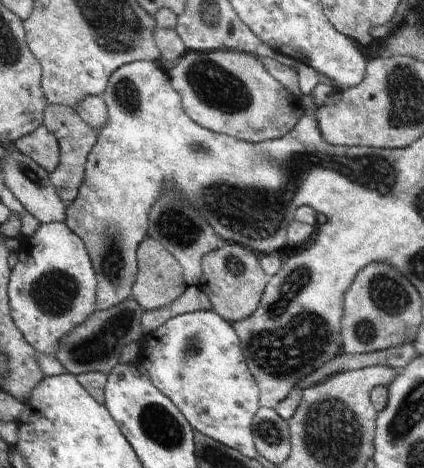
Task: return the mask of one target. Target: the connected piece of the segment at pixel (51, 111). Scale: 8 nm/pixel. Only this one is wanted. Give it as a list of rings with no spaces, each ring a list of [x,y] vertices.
[[[47,104],[43,114],[43,125],[56,137],[60,147],[58,166],[49,174],[51,183],[56,189],[57,195],[66,203],[71,203],[78,194],[80,185],[84,180],[84,165],[89,152],[97,143],[98,132],[69,106],[63,104]]]

